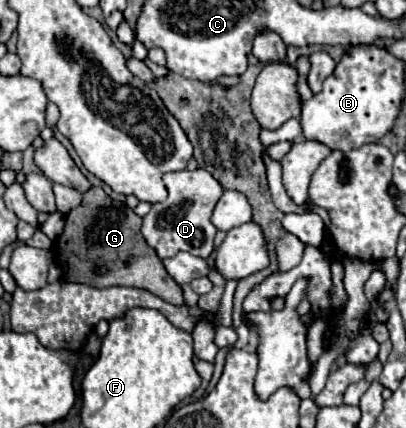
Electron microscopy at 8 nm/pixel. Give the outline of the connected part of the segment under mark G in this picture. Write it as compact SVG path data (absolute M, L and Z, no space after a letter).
M101 188L83 194L83 202L65 218L65 230L53 244L53 256L67 282L81 282L97 288L133 286L149 290L169 304L181 306L181 286L169 278L161 258L149 250L141 236L141 218L123 202L115 202Z

